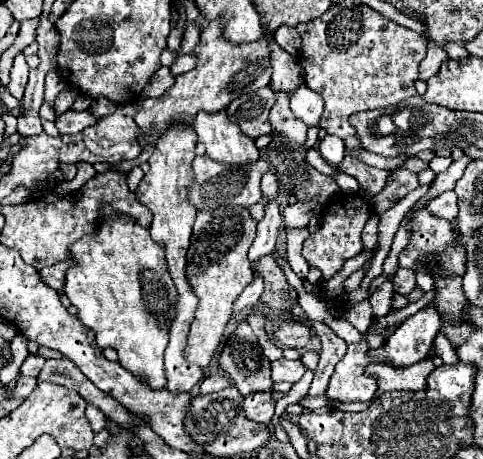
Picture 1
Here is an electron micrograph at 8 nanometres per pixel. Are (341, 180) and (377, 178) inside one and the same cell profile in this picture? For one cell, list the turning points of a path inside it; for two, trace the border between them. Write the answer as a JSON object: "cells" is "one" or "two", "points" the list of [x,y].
{"cells":"two","points":[[342,173],[346,173],[346,175],[351,175],[352,177],[354,177],[354,179],[358,181],[358,185],[360,185],[360,190]]}

